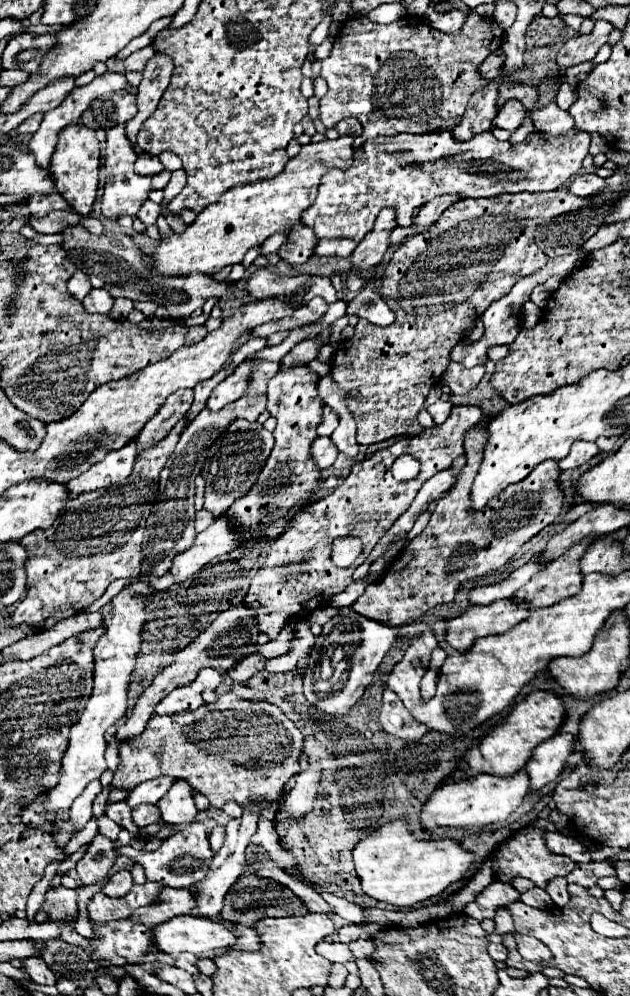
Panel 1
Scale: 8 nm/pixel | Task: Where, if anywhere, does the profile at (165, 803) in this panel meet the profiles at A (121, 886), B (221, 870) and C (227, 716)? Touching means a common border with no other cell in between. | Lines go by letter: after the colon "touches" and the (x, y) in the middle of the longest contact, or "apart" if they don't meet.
A: apart
B: apart
C: touches (188, 781)

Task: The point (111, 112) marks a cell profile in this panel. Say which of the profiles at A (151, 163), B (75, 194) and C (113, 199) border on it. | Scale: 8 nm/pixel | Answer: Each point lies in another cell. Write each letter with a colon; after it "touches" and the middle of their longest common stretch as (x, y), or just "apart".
A: apart
B: touches (87, 126)
C: touches (116, 124)

